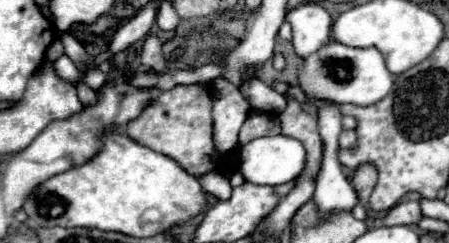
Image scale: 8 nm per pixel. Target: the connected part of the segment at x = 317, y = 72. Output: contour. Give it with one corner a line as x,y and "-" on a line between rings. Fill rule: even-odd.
339,42
321,46
315,54
307,56
299,66
299,86
313,100
327,100
335,104
371,106
385,98
393,86
395,76
387,70
385,60
375,48
349,48
-
339,70
345,70
345,78
339,78

